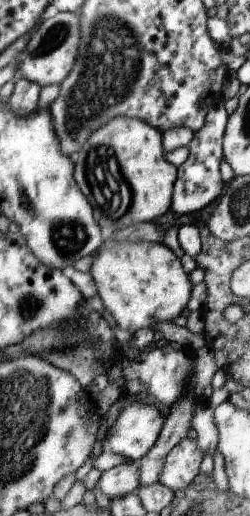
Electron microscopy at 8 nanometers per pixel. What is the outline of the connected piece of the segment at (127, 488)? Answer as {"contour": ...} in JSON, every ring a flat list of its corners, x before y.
{"contour":[[128,461,104,471,97,485,109,500,138,492,141,486,138,462]]}

